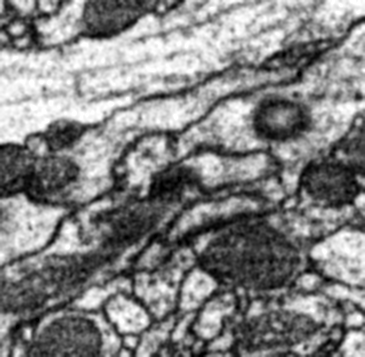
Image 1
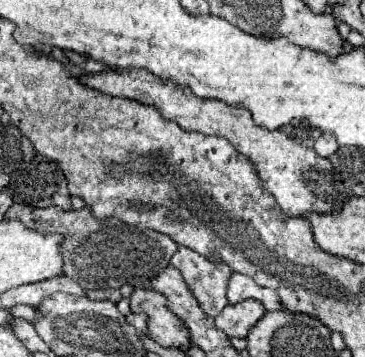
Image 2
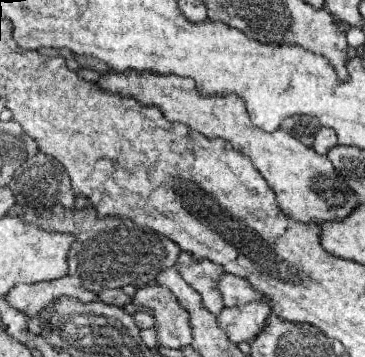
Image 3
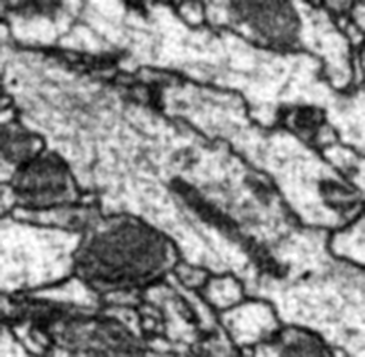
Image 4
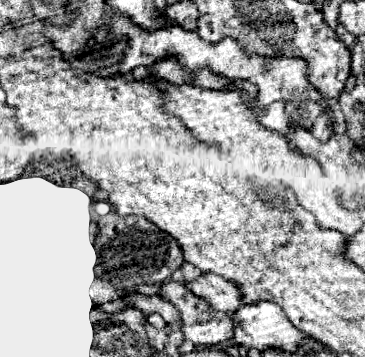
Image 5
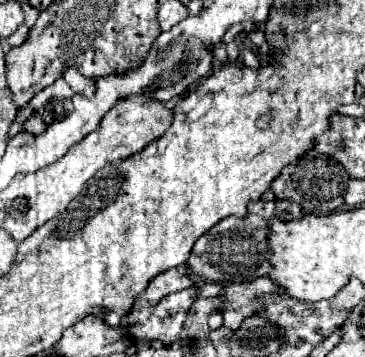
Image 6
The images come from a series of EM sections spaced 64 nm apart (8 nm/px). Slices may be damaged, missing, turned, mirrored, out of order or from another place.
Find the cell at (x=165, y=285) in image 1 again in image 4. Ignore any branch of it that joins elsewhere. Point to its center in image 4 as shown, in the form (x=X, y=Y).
(x=194, y=278)

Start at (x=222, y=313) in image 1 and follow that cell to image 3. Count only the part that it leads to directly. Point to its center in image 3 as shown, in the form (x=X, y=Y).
(x=174, y=329)

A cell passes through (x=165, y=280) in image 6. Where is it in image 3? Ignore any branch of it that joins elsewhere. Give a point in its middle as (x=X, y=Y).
(x=236, y=293)

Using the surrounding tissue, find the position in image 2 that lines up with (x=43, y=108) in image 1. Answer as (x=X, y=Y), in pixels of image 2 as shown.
(x=321, y=108)

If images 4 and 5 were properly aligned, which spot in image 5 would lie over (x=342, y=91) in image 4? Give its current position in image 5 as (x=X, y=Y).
(x=335, y=91)

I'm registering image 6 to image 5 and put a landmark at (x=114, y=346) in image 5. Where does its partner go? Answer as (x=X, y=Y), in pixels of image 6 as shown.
(x=257, y=346)

